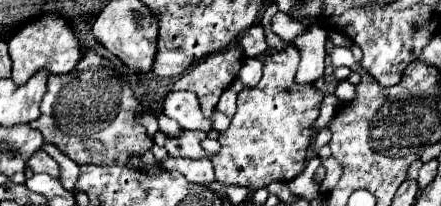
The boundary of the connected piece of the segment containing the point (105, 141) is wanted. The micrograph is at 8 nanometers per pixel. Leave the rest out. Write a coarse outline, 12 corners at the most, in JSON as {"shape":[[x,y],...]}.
{"shape":[[115,64],[49,76],[31,122],[79,166],[155,144]]}

